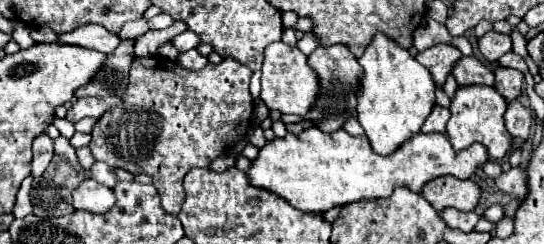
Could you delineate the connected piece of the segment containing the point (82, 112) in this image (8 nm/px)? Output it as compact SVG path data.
M82 97L82 99L78 99L68 109L66 119L72 121L72 123L76 123L76 121L80 121L84 117L98 119L104 111L108 111L108 109L112 109L116 105L122 105L122 99L120 97L104 97L104 99L100 99L100 97Z

